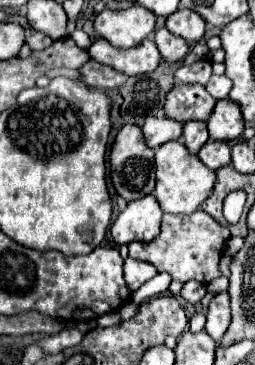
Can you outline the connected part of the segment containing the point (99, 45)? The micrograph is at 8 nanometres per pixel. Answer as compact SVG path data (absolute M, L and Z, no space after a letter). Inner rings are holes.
M94 40L94 44L88 50L90 58L116 68L118 72L124 72L126 76L138 76L138 74L148 74L154 72L160 64L160 52L152 40L144 40L144 44L138 44L136 48L130 50L120 50L112 48L108 40Z

